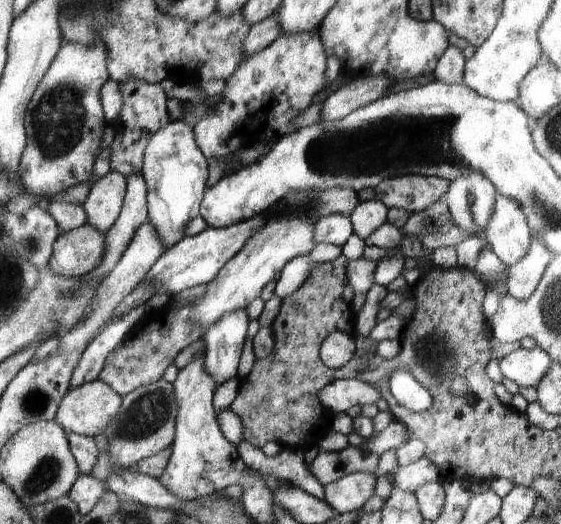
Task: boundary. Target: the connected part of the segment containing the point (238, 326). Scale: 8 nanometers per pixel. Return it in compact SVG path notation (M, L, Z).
M246 308L235 310L202 336L207 346L203 364L217 386L236 377L248 322Z

